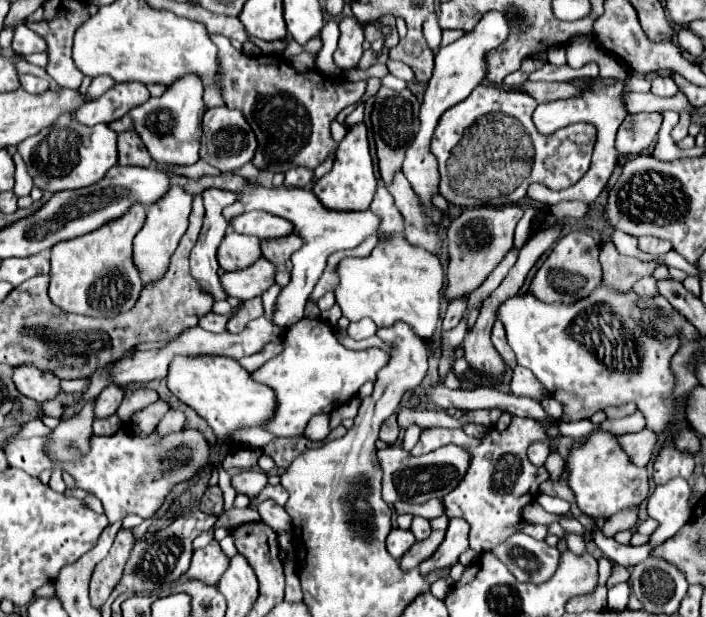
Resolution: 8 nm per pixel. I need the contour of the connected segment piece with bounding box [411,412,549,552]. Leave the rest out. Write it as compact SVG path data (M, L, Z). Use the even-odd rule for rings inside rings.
M507 412L501 414L497 424L493 424L483 438L467 436L461 428L423 428L419 442L411 450L413 456L427 454L445 444L457 444L471 454L469 472L457 484L453 492L449 492L445 502L445 514L449 518L463 518L469 522L469 544L475 552L487 552L503 538L511 536L511 526L521 520L521 508L533 502L539 494L539 486L549 480L549 472L543 466L533 466L527 458L527 446L533 440L547 440L545 424L537 420L511 416Z

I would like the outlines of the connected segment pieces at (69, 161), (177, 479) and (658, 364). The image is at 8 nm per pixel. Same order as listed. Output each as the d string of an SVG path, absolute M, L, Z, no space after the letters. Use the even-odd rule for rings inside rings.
M61 114L49 128L43 132L23 140L17 146L23 162L27 164L27 172L33 178L33 184L49 194L57 194L61 190L79 190L99 182L107 170L117 164L117 134L107 126L83 126L77 120L65 120Z
M183 428L179 432L171 432L167 436L159 436L157 430L153 430L147 436L141 436L133 430L117 430L113 436L91 436L89 440L89 452L83 454L83 458L73 460L73 462L63 462L61 468L69 472L75 480L77 486L83 490L93 492L105 506L105 516L109 522L119 522L127 514L137 514L141 518L153 518L157 510L163 506L165 498L171 494L171 490L181 484L193 480L203 468L209 464L209 442L203 432L193 430L193 428Z
M601 286L587 300L579 300L579 304L545 304L527 292L505 300L499 306L497 320L505 326L507 342L517 356L517 364L529 368L545 390L565 406L563 420L581 420L605 406L635 402L647 418L647 428L661 432L673 416L673 400L669 398L673 374L669 372L669 360L681 346L681 340L659 342L651 338L649 330L641 325L638 301L639 296L633 290L621 293ZM601 306L607 306L613 316L619 316L623 328L631 333L639 358L635 368L619 370L617 364L609 364L609 360L615 360L613 352L617 348L609 340L611 336L599 328L597 308Z

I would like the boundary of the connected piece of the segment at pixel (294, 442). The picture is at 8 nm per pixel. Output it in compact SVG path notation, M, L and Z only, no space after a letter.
M291 438L291 440L273 440L267 446L263 446L263 454L271 456L275 466L287 468L299 454L303 454L305 450L313 448L315 444L309 442L307 438Z

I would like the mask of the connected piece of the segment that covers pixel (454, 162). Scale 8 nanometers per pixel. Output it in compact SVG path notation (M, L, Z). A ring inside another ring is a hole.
M477 86L469 98L449 108L431 142L441 172L441 196L463 208L503 206L517 204L533 182L551 190L573 186L589 170L595 128L579 122L543 136L531 122L535 108L531 96L499 86Z

